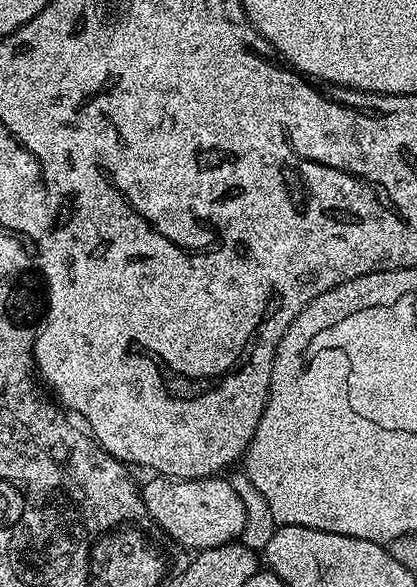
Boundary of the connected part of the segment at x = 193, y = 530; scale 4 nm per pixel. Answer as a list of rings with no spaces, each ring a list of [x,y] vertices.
[[[156,475],[148,484],[143,484],[142,494],[149,519],[173,544],[185,549],[196,547],[197,552],[209,551],[239,540],[246,525],[242,500],[224,477],[170,479],[166,475]]]

